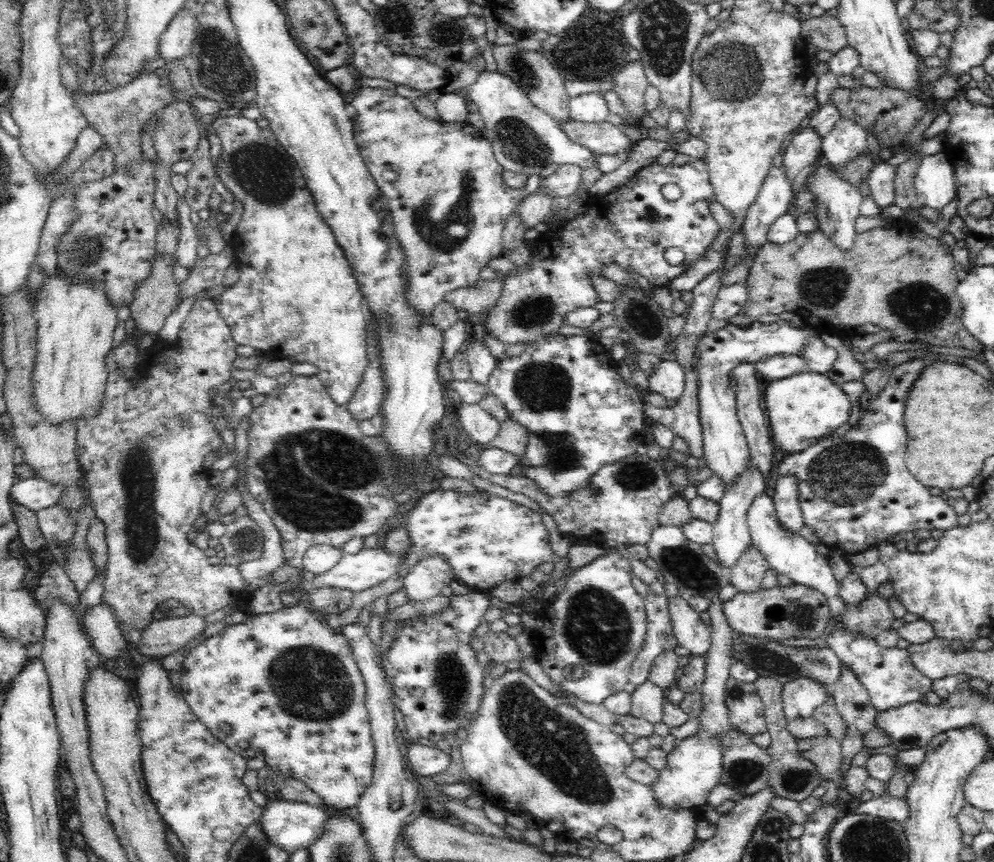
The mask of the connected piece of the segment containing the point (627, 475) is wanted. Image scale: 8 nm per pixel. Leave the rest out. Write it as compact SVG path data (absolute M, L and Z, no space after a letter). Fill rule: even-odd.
M636 452L614 464L602 466L588 482L586 488L568 494L566 498L554 498L544 494L537 484L527 476L490 474L480 464L464 454L452 454L456 459L468 465L479 477L492 481L498 486L519 492L538 502L555 520L560 533L572 538L584 537L590 544L601 546L605 540L616 540L622 545L646 545L654 528L660 525L662 507L670 500L669 477L666 476L664 465L648 455Z

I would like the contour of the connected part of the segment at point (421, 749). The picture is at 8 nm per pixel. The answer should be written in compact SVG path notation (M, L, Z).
M412 739L406 741L406 761L415 776L434 776L444 772L451 761L451 756L441 749L415 744Z

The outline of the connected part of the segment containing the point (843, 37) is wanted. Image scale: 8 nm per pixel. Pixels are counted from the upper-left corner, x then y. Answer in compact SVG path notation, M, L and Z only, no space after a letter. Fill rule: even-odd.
M824 13L820 17L806 16L801 23L802 36L810 43L817 46L819 50L828 50L830 54L842 50L848 46L847 32L839 21Z

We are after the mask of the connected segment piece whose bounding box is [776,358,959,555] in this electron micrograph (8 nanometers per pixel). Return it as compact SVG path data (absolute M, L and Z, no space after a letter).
M913 359L895 366L888 384L869 402L860 421L844 436L832 434L828 438L816 441L802 452L786 458L776 468L776 476L791 474L799 480L799 500L803 521L812 528L821 542L829 548L844 554L861 553L887 541L890 536L908 532L908 530L950 530L958 527L958 515L942 499L934 496L918 479L912 475L905 463L907 449L907 430L904 424L905 400L909 388L912 388L917 376L926 366L923 359Z

